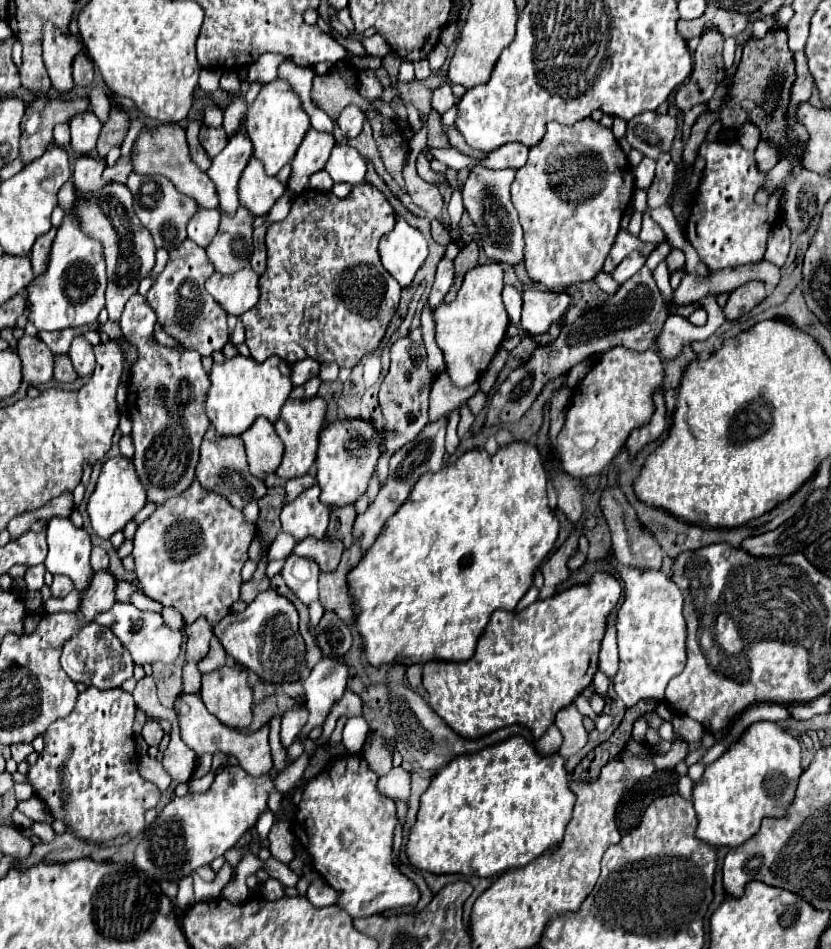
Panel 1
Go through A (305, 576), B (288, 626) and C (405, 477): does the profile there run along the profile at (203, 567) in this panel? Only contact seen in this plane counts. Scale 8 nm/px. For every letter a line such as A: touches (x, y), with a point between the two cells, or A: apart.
A: apart
B: touches (221, 619)
C: apart

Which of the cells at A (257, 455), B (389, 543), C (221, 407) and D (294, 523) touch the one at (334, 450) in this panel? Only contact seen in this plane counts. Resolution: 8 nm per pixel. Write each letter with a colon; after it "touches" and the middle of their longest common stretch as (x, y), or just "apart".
A: apart
B: apart
C: apart
D: touches (319, 497)

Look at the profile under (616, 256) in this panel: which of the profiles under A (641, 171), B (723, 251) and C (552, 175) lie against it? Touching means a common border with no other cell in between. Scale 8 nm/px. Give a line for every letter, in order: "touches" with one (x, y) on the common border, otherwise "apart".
A: apart
B: apart
C: touches (610, 250)

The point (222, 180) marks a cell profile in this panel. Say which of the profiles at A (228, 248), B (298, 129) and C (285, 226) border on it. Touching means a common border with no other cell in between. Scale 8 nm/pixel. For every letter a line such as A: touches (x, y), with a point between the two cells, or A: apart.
A: touches (231, 213)
B: touches (250, 139)
C: apart

